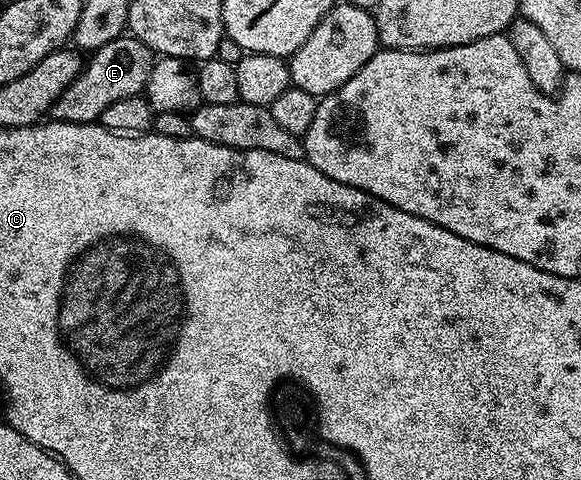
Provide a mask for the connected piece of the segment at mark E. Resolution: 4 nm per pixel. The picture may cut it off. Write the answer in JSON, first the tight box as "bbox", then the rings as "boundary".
{"bbox":[50,37,156,123],"boundary":[[[120,37],[109,41],[109,45],[101,45],[90,52],[89,58],[83,66],[83,71],[57,97],[52,105],[50,114],[60,123],[93,123],[98,121],[101,113],[113,101],[121,101],[124,97],[143,95],[147,90],[149,73],[153,69],[156,56],[137,38]]]}

